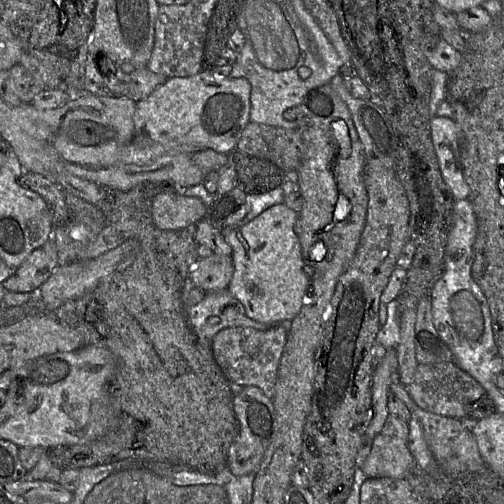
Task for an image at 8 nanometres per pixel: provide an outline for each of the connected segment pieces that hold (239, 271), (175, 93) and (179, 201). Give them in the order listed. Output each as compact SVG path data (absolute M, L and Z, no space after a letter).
M280 203L266 209L244 225L221 229L222 236L232 248L234 263L228 290L242 303L247 317L269 326L288 324L301 310L310 289L310 277L304 270L300 242L295 232L297 218L297 212Z
M202 69L192 76L167 78L146 98L136 102L133 137L120 148L119 160L126 164L145 165L164 154L193 154L203 149L232 153L241 132L250 122L250 90L247 79L214 75L209 69Z
M165 189L154 196L151 208L152 219L158 229L179 230L203 219L208 207L183 191Z

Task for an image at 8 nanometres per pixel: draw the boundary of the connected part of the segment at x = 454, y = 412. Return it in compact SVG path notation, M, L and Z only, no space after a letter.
M455 362L418 364L413 381L404 386L411 399L423 410L467 421L473 405L487 396L485 389Z

